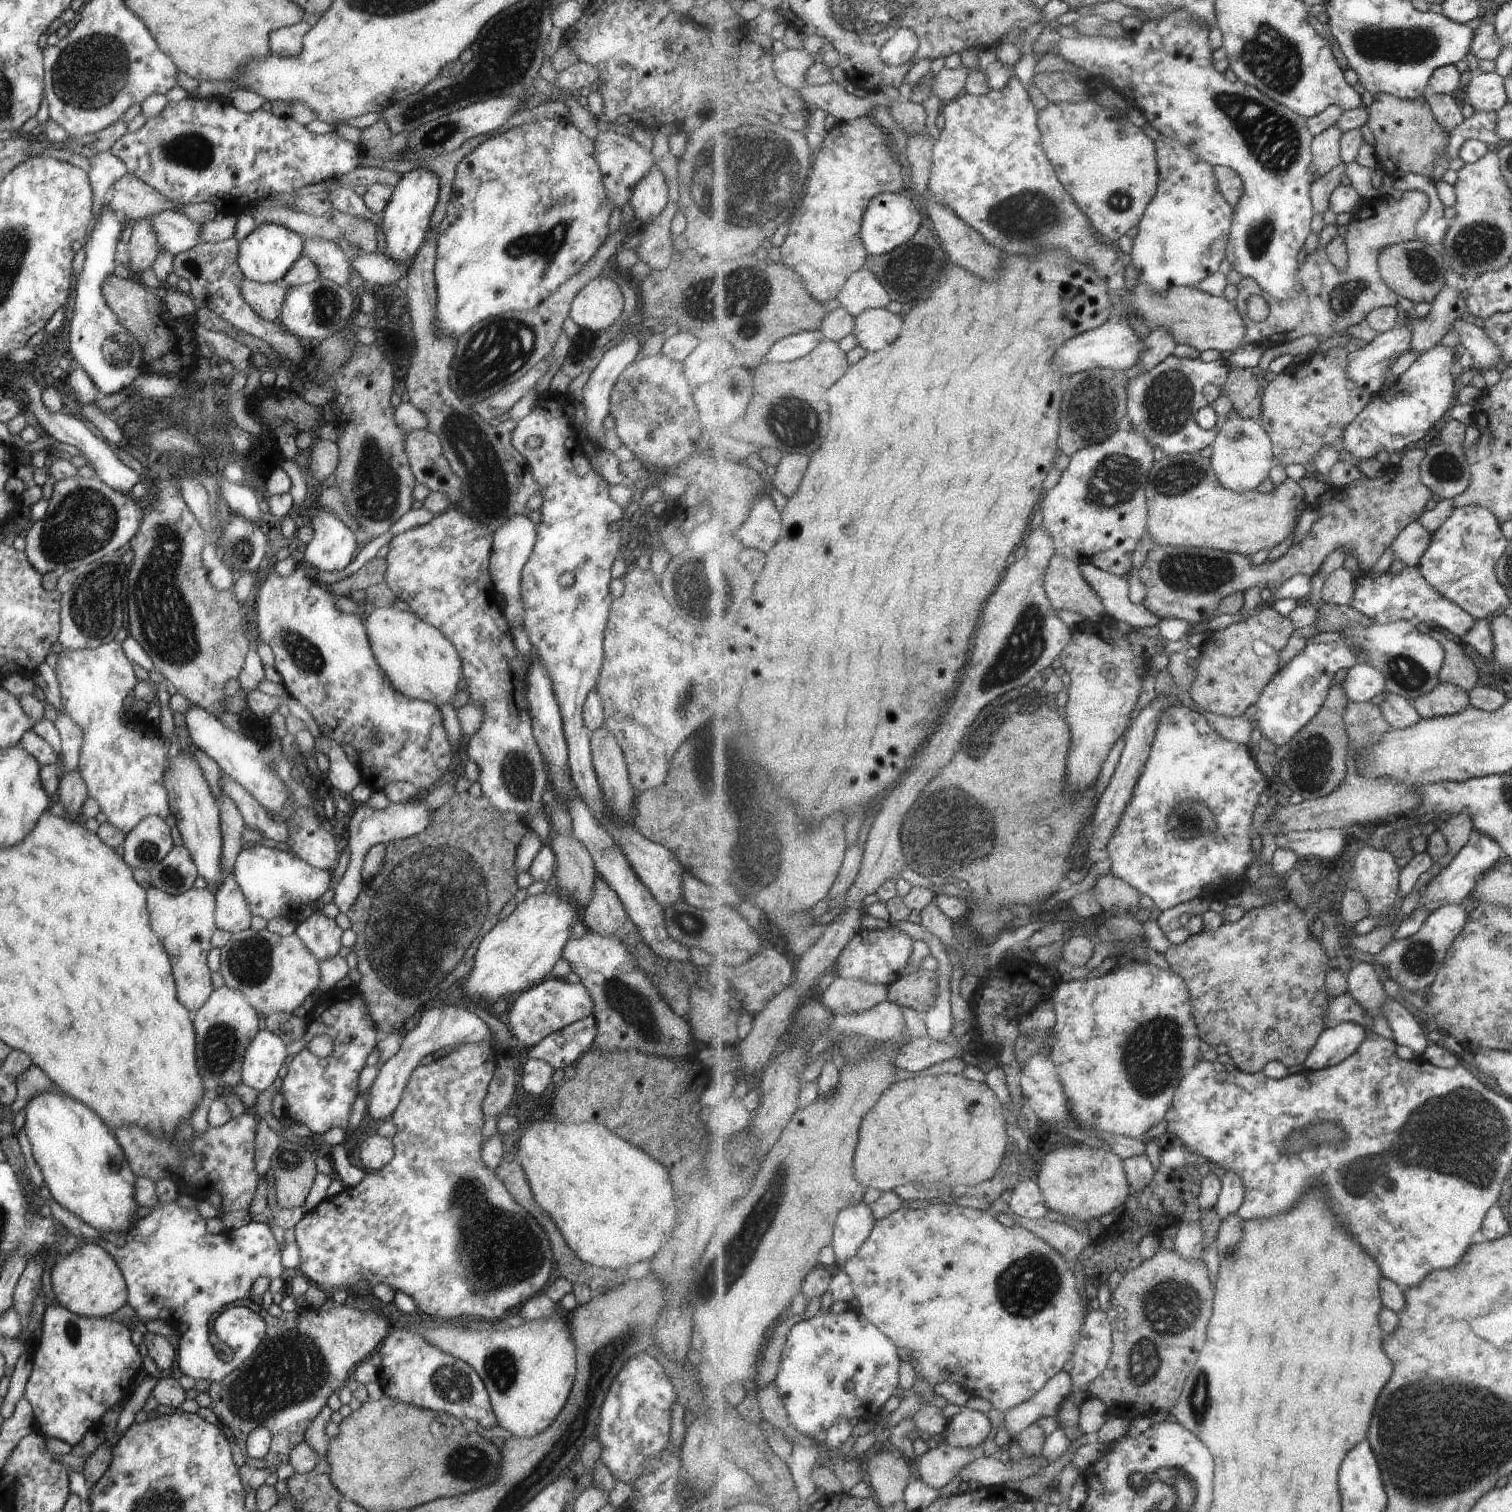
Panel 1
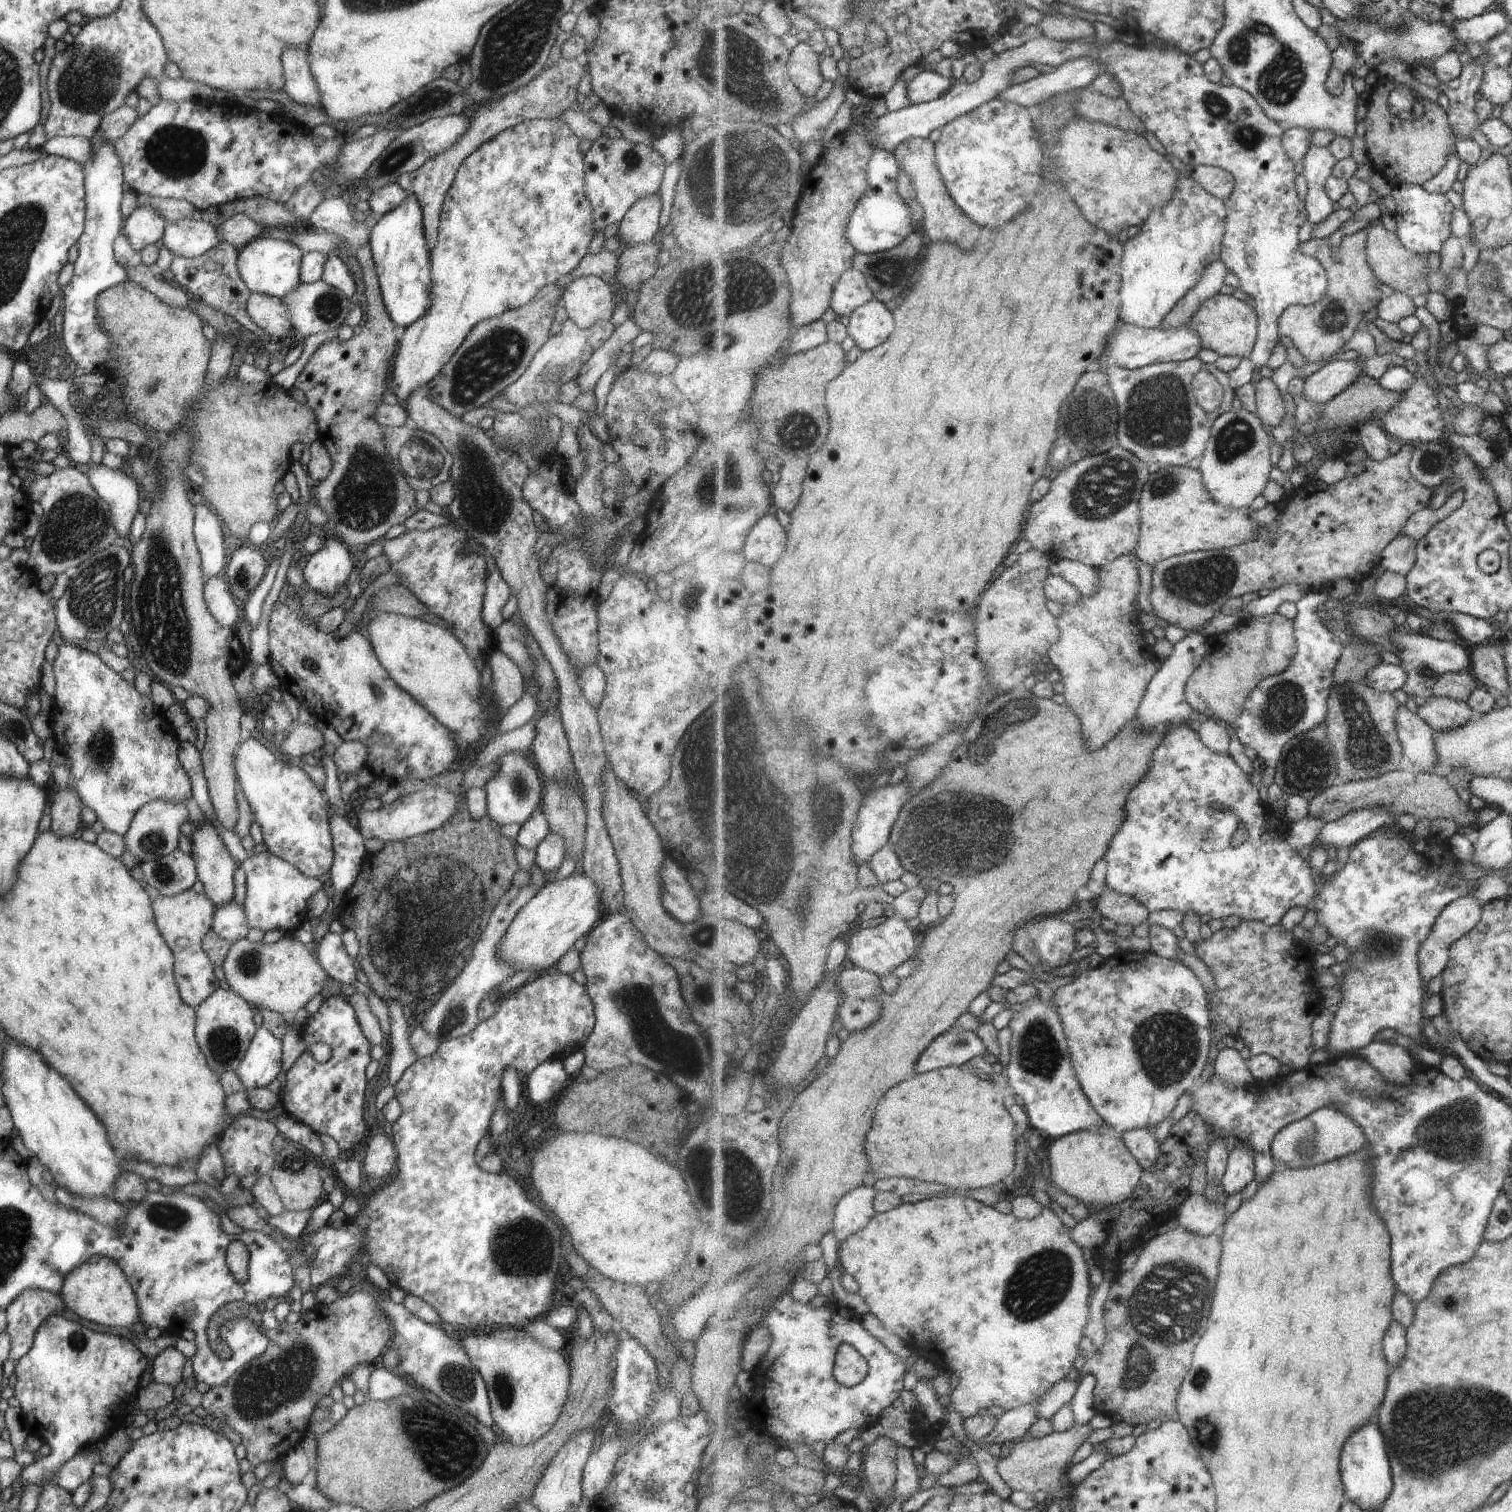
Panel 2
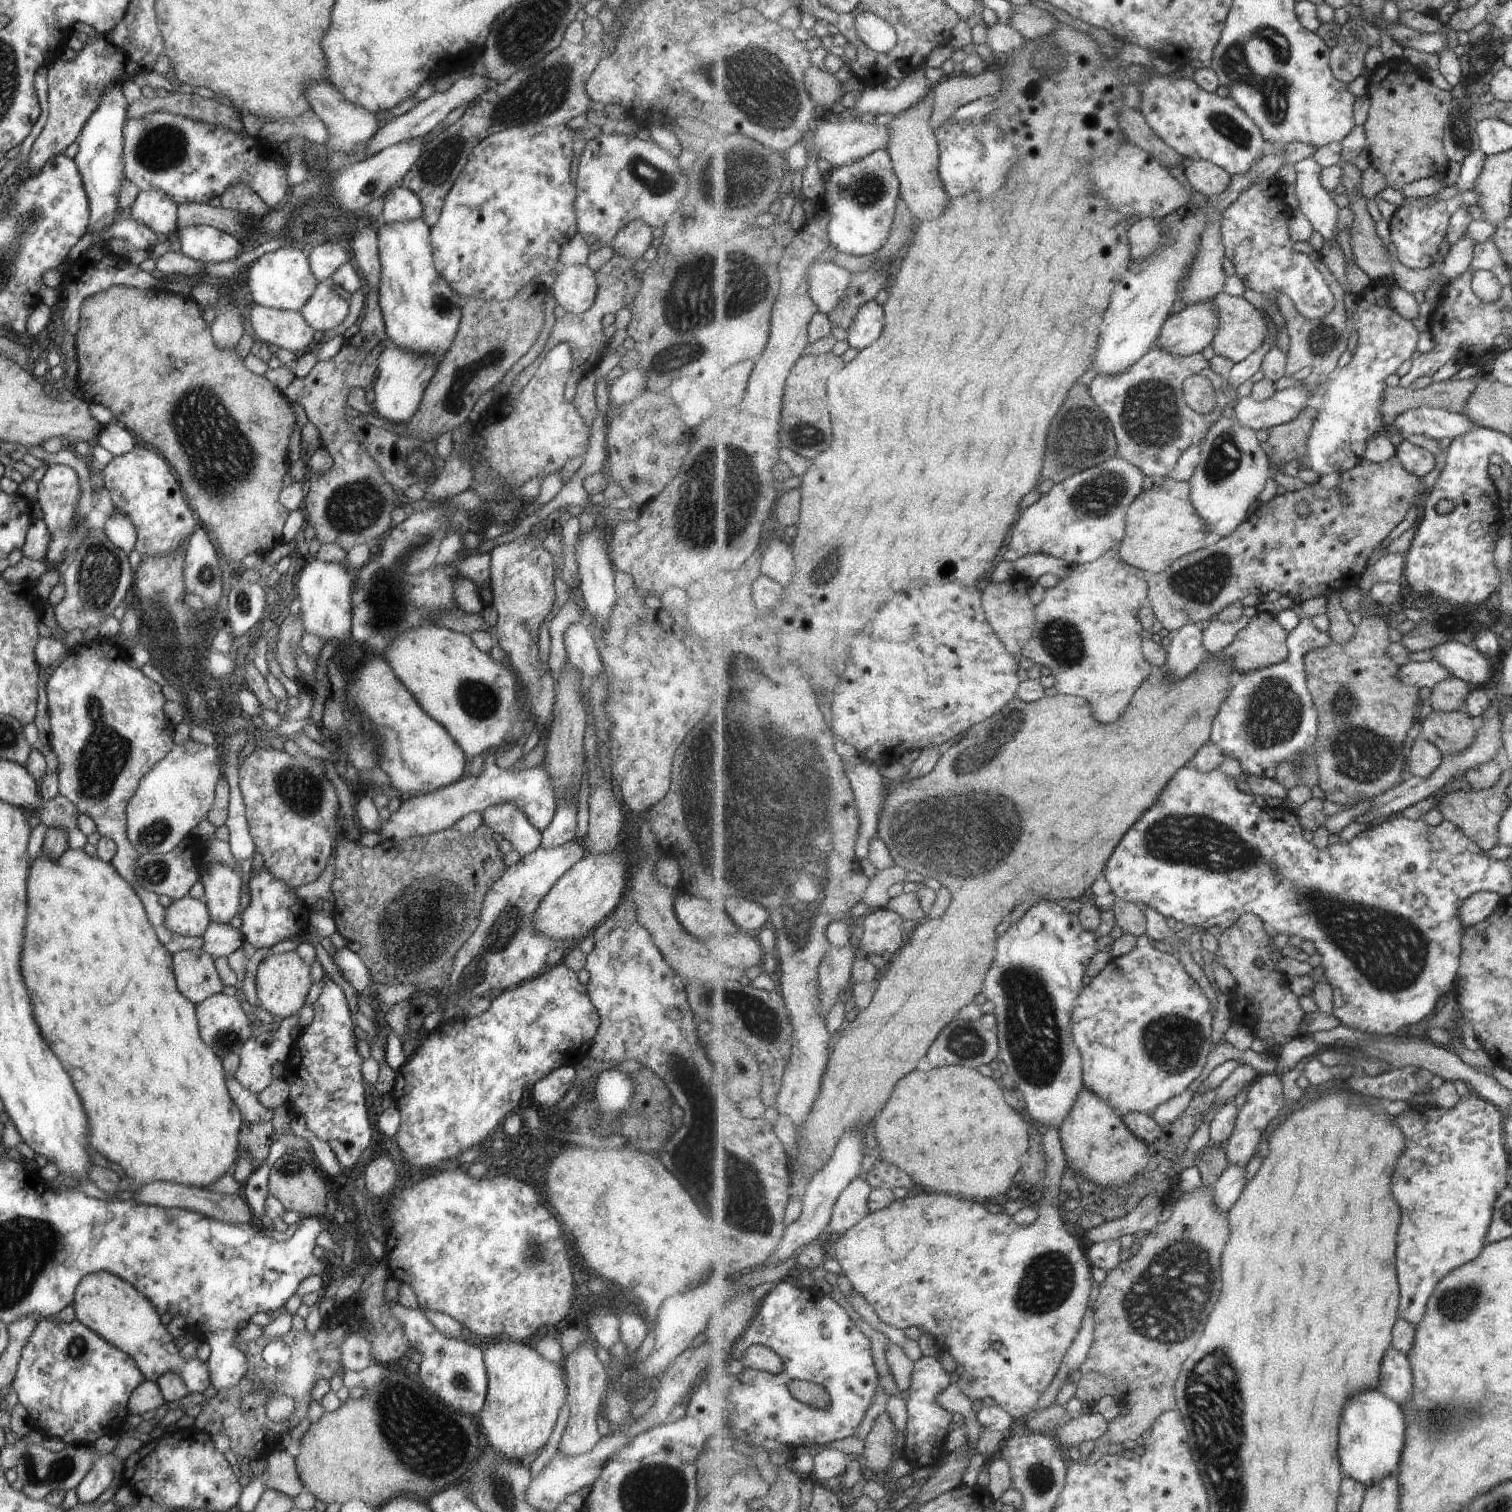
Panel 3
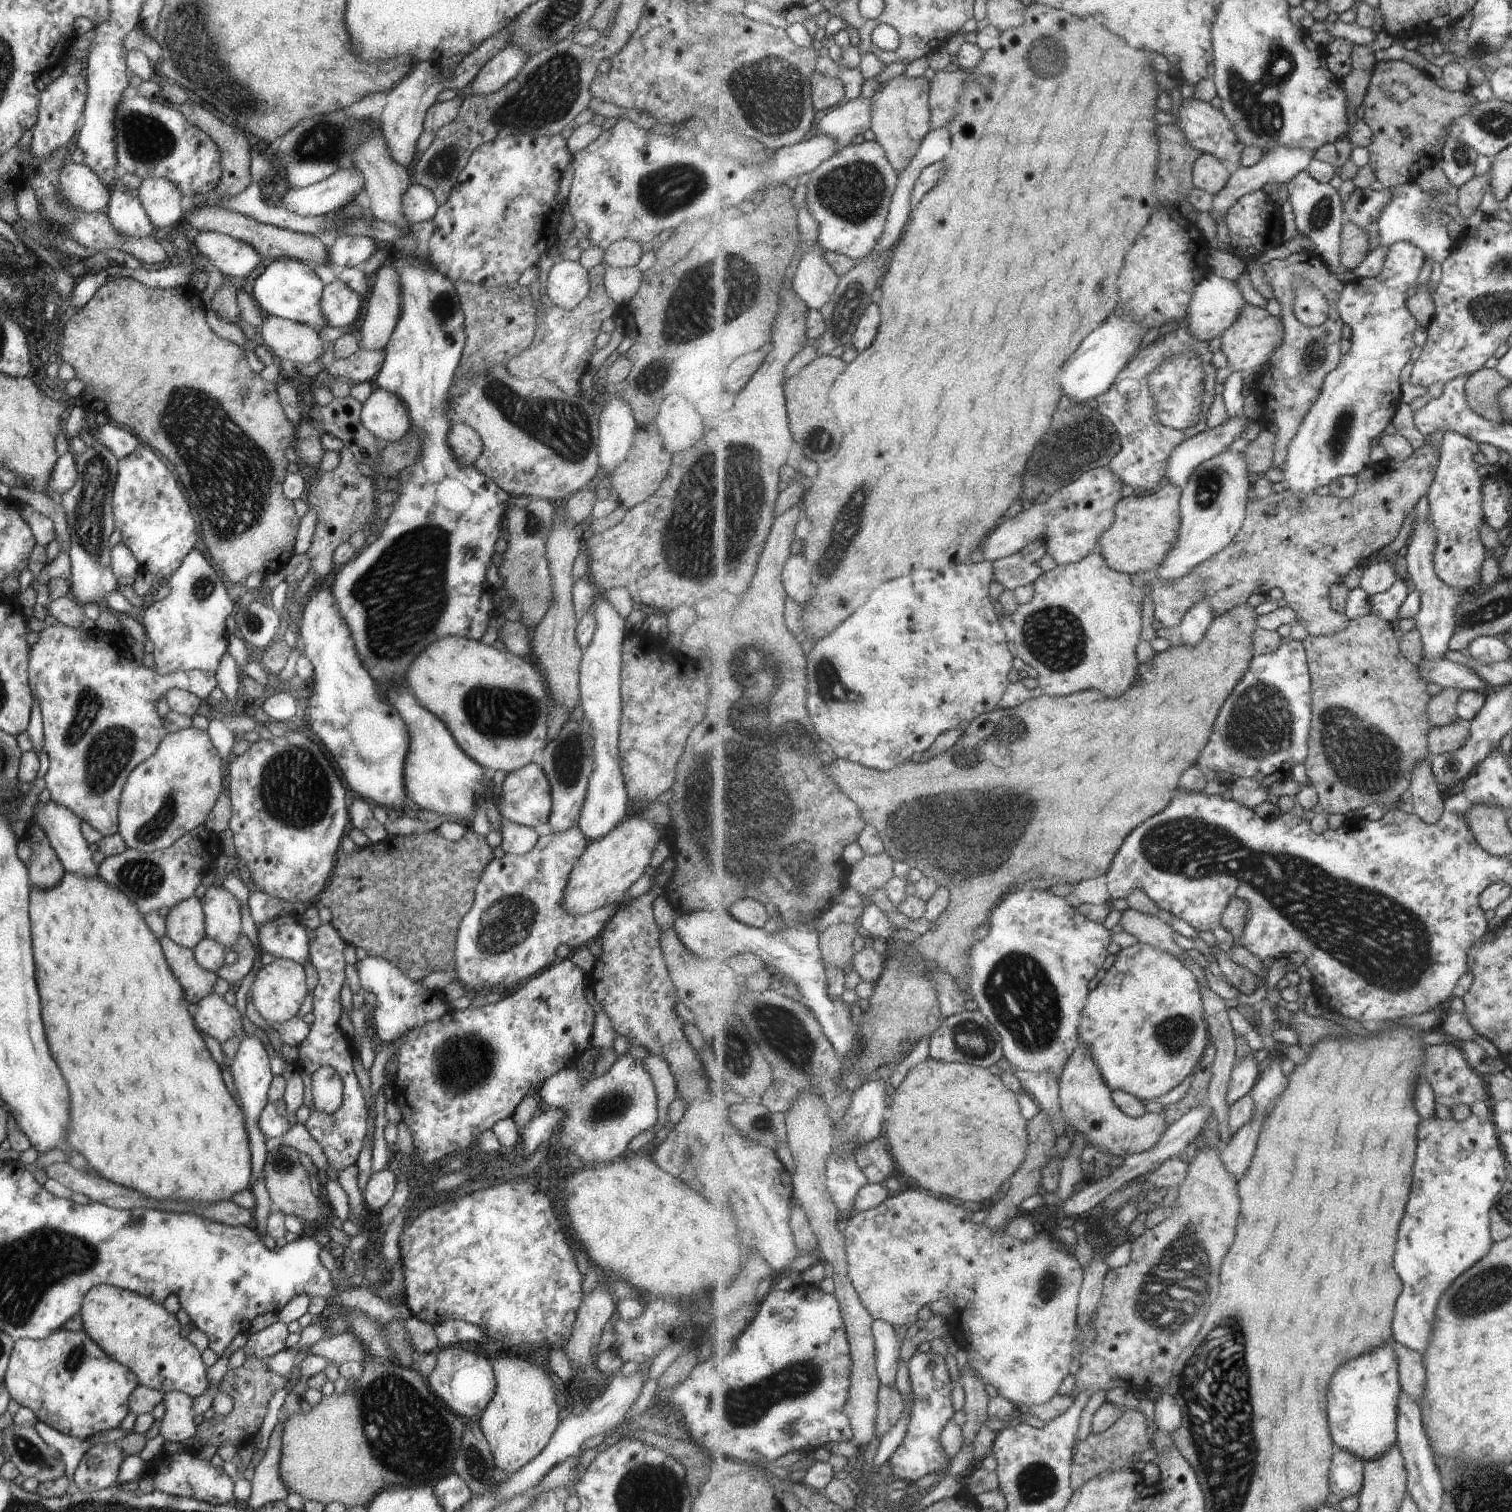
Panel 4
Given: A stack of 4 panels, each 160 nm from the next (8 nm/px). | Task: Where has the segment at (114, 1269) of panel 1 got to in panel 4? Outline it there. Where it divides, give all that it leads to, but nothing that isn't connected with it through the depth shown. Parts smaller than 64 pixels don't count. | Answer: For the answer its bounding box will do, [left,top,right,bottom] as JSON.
[79,1284,208,1398]

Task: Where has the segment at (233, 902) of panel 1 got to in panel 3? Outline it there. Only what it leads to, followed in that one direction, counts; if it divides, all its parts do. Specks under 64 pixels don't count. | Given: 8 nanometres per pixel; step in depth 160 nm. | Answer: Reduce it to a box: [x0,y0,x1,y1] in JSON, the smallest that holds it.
[200,921,243,959]

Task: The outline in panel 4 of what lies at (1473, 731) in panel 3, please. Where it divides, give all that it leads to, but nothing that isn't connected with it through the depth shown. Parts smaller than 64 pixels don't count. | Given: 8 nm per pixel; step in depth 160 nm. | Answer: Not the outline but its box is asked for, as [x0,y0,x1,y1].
[1428,720,1471,755]

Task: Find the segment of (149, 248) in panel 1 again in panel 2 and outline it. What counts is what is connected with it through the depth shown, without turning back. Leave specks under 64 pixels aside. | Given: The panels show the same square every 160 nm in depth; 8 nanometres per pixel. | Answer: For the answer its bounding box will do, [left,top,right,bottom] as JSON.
[121,207,166,253]

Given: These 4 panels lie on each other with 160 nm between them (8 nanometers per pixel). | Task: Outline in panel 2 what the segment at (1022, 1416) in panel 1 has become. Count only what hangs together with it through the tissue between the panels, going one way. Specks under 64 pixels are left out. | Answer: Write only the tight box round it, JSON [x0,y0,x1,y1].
[1035,1379,1078,1420]

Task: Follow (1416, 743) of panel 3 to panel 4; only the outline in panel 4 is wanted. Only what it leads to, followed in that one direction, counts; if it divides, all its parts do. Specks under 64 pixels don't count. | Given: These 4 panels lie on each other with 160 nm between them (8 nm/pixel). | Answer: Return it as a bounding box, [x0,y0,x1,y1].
[1410,760,1445,825]

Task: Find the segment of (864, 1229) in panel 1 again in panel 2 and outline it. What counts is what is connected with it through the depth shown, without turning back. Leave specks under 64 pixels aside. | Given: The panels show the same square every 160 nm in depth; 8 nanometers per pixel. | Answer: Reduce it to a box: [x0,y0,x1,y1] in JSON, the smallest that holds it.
[834,1186,877,1243]

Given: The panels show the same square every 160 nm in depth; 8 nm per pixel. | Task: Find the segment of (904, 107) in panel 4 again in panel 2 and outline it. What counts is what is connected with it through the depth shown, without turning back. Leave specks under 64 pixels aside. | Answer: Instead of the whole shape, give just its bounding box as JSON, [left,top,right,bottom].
[894,137,981,250]

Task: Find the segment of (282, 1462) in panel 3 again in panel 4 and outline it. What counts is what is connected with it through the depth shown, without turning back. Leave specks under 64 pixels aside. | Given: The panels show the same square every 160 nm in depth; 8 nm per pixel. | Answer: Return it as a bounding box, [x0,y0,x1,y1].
[243,1422,290,1511]

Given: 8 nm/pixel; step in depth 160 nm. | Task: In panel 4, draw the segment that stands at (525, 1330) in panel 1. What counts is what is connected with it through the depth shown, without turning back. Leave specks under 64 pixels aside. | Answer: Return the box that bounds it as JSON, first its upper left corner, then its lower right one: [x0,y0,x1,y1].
[475,1356,562,1475]

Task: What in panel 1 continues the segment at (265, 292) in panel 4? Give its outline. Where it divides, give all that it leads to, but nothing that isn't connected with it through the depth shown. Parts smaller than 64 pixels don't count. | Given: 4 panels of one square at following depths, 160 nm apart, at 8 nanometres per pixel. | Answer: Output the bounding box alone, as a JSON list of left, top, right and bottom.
[237,223,302,283]

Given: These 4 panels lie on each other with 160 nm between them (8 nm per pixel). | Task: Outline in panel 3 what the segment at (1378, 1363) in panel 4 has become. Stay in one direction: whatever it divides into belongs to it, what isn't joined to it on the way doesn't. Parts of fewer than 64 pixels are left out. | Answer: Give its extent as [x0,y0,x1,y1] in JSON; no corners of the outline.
[1340,1387,1406,1489]

